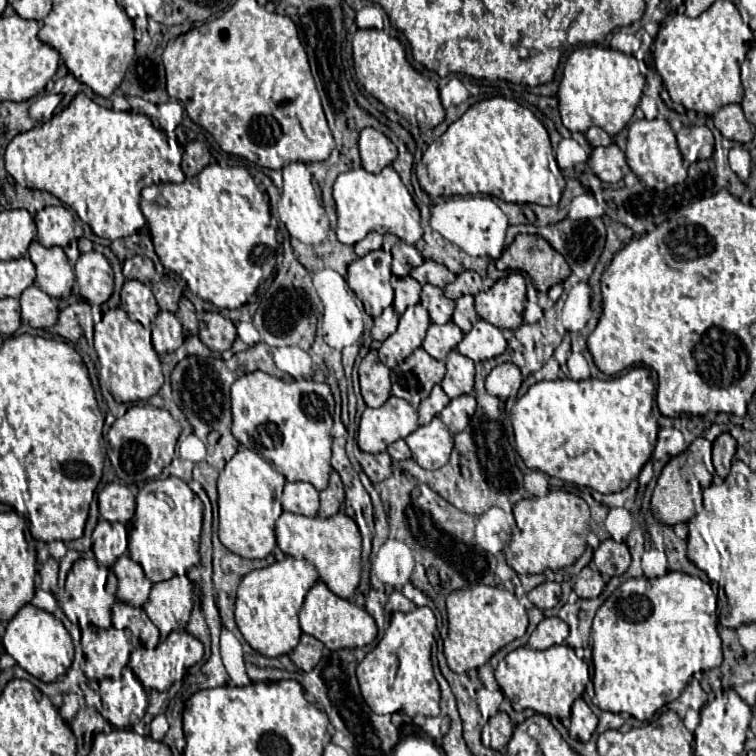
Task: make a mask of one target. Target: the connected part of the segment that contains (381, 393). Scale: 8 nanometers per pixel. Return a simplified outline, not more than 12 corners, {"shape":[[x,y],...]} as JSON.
{"shape":[[374,349],[358,374],[366,405],[384,405],[390,397],[390,369]]}

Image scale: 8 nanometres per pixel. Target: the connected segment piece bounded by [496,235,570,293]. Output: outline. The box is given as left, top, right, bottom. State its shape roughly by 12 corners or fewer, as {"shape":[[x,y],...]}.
{"shape":[[518,235],[496,261],[544,293],[570,275],[540,235]]}

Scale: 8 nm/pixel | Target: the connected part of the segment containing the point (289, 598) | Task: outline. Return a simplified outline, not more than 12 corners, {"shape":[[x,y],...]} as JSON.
{"shape":[[286,557],[242,577],[236,625],[264,657],[300,641],[299,611],[318,581]]}

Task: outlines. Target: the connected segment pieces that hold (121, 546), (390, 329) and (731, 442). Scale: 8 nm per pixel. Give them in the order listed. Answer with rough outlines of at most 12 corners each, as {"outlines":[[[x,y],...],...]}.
{"outlines":[[[100,519],[92,533],[96,561],[110,569],[126,553],[126,527]],[[392,307],[374,319],[372,339],[386,341],[396,331]],[[730,433],[713,442],[712,463],[722,479],[730,473],[737,442]]]}

